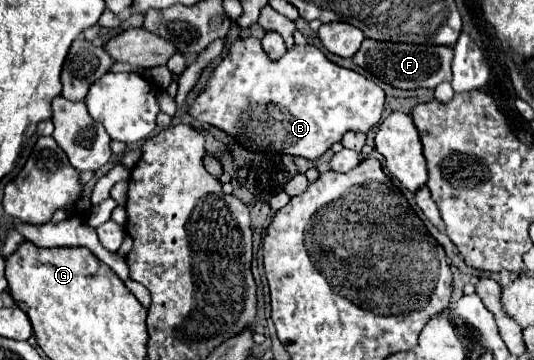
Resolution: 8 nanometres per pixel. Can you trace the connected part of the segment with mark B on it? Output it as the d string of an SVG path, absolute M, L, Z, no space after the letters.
M239 39L231 45L227 57L215 67L205 91L189 107L189 113L203 123L211 123L233 135L245 149L275 151L301 155L307 159L321 157L333 143L341 141L347 131L367 133L381 119L385 91L371 79L331 63L315 45L295 45L279 61L267 61L259 39Z

